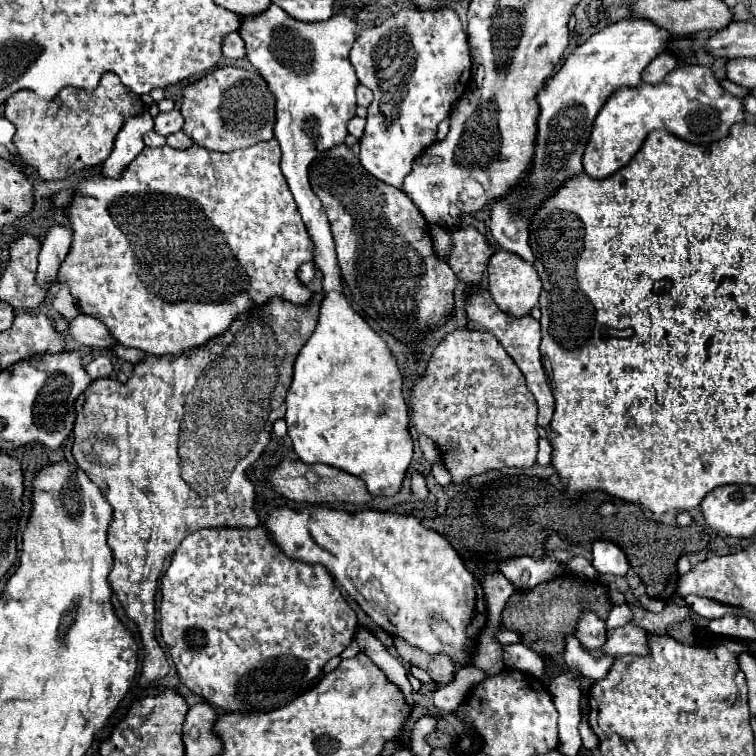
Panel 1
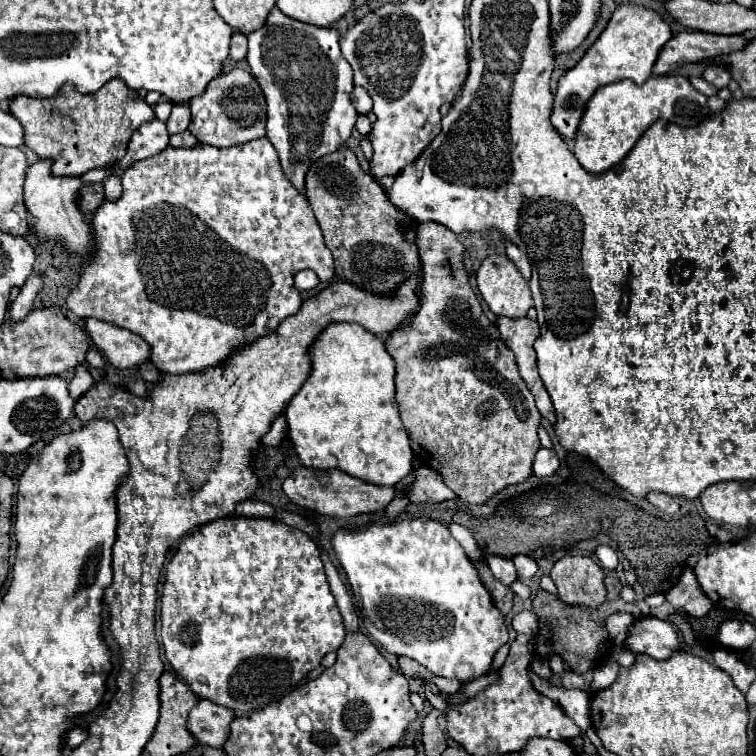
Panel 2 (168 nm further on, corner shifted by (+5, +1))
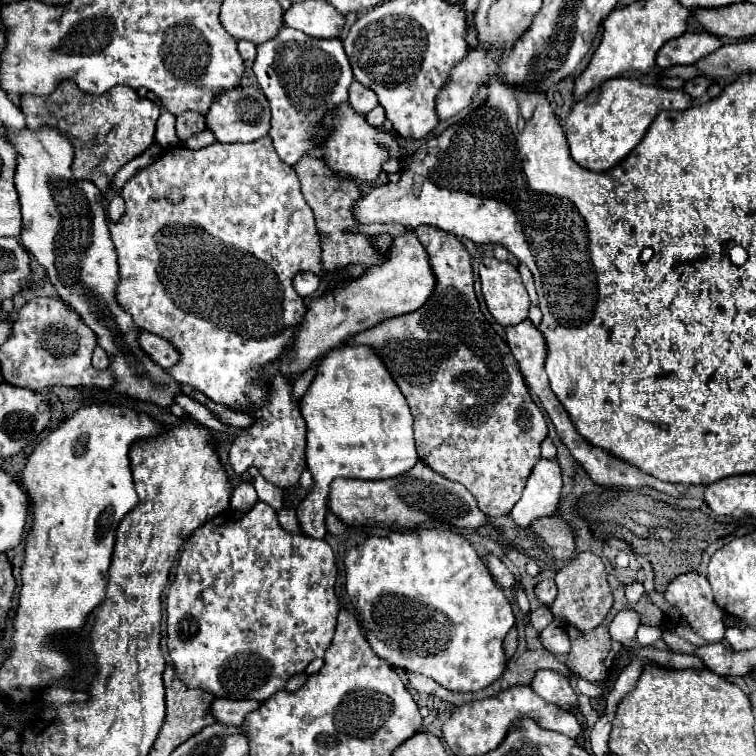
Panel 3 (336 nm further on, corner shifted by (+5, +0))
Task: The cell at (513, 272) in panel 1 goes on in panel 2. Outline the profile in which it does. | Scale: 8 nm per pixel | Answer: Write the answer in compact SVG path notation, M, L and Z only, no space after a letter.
M503 254L487 256L481 262L477 288L495 316L521 318L527 316L527 310L533 306L529 284L523 280L515 264Z

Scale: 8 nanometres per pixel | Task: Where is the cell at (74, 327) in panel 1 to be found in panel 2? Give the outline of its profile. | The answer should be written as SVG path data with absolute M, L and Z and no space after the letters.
M89 318L85 320L85 330L115 368L133 368L151 358L149 344L139 334L131 334L121 326Z

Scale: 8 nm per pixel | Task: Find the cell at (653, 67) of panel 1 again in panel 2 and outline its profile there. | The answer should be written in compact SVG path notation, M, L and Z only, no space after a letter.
M683 30L663 46L653 66L653 72L661 76L689 62L699 62L703 58L713 58L719 54L729 54L741 50L745 42L747 40L743 36L721 36L709 32Z

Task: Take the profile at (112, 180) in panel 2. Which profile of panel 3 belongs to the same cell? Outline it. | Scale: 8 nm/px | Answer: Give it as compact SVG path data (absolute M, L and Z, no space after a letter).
M115 195L115 197L109 201L109 205L107 205L109 219L111 219L111 221L117 221L117 219L123 215L123 211L125 211L123 199L121 199L121 195Z

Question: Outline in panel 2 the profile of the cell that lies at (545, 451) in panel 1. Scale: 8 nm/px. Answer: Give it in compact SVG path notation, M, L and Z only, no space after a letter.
M541 448L535 456L535 462L533 462L533 474L537 478L545 478L545 476L553 476L557 470L561 468L561 462L557 458L557 454L553 450L547 450L547 448Z

